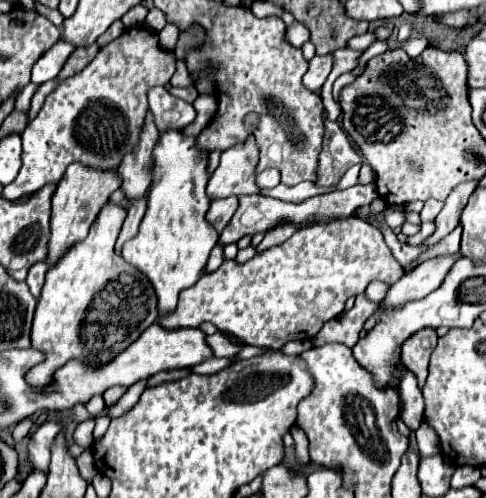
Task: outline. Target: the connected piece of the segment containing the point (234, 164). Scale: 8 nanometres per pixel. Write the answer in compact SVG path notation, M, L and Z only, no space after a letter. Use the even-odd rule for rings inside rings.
M248 138L244 144L228 148L220 166L208 180L208 198L228 198L238 194L256 194L258 186L254 180L254 168L258 162L258 146L254 138Z

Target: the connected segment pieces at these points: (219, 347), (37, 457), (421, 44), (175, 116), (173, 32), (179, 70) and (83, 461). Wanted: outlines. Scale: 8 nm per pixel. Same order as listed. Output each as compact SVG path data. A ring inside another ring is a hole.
M218 330L216 334L212 334L212 336L208 336L206 342L212 346L214 356L218 356L218 358L222 358L222 356L232 358L232 356L236 356L238 350L244 346L244 344L240 344L240 340L236 340L236 338L234 338L234 342L232 342L232 338L230 338L226 332L220 332L220 330Z
M44 422L32 436L28 444L28 458L32 462L32 470L42 470L48 474L48 464L50 464L50 452L54 438L62 430L60 422Z
M420 36L416 38L410 37L408 40L403 42L402 47L406 50L406 53L410 56L410 58L416 58L428 45L428 39Z
M152 88L148 92L148 100L160 134L168 130L180 130L196 120L194 106L172 96L166 88Z
M168 22L160 32L158 32L158 36L160 36L160 44L164 46L164 48L174 48L176 46L176 40L178 40L178 28L176 28L176 24L172 24L172 22Z
M177 60L176 72L170 80L170 84L173 87L188 88L193 85L193 80L188 72L185 62Z
M84 450L84 452L76 458L76 466L78 466L78 470L80 470L80 474L82 474L84 480L90 482L90 480L96 476L96 468L94 468L94 460L92 460L90 450Z

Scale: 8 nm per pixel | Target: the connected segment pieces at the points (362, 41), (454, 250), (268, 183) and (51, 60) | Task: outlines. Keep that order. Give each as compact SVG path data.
M366 32L362 36L354 36L352 40L348 40L346 48L354 48L354 50L366 50L370 44L374 42L374 34L372 32Z
M458 224L440 244L436 244L436 246L430 250L430 258L434 258L434 256L444 256L444 254L458 254L458 250L460 250L460 236L462 236L462 228L460 228L460 224Z
M268 168L268 170L260 172L258 182L260 182L260 188L274 188L274 186L278 186L280 184L280 170Z
M56 42L48 52L44 52L44 56L40 60L36 60L36 64L32 66L32 82L34 84L42 84L46 80L52 80L58 76L58 72L62 70L66 58L74 52L74 46L68 42Z

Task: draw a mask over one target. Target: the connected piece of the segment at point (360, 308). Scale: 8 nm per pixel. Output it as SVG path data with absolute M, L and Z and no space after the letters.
M360 294L350 312L344 312L338 318L324 324L324 328L314 338L314 346L322 346L328 342L340 342L340 344L352 348L360 340L360 330L364 328L364 322L376 310L378 310L378 306L372 304L364 294Z

